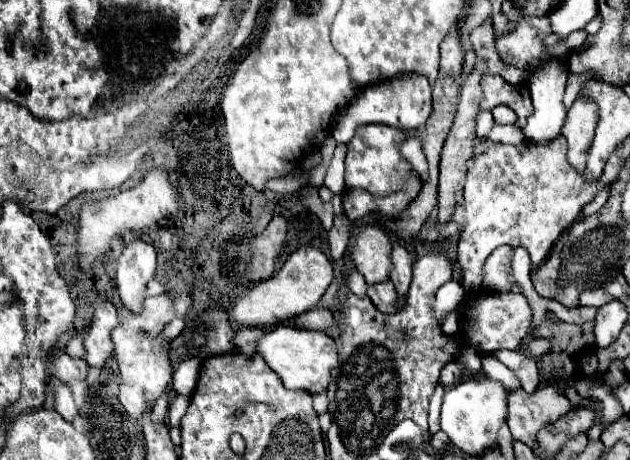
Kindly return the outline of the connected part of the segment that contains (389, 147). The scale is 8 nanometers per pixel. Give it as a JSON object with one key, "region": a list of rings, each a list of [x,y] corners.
{"region":[[[360,125],[348,143],[346,187],[360,187],[372,195],[390,195],[390,191],[398,191],[398,187],[402,187],[402,179],[406,179],[408,171],[412,169],[412,165],[398,153],[398,145],[404,139],[406,133],[396,127]]]}

